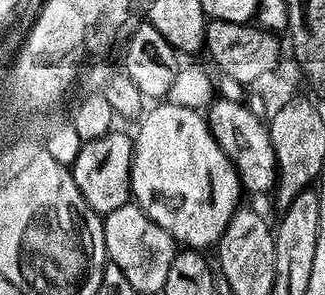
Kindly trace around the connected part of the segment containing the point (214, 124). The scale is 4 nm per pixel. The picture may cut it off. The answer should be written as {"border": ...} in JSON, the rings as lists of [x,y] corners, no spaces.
{"border":[[[216,98],[205,111],[207,128],[211,130],[215,144],[223,150],[231,166],[235,168],[235,174],[239,176],[242,190],[246,194],[248,191],[251,195],[263,195],[266,191],[268,194],[274,192],[275,178],[279,176],[271,132],[268,124],[258,114],[255,116],[246,102],[243,103]]]}

